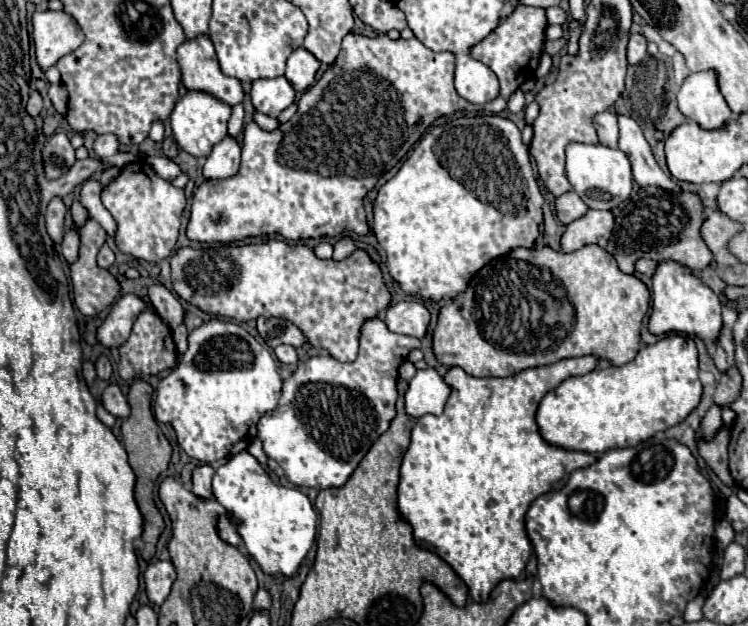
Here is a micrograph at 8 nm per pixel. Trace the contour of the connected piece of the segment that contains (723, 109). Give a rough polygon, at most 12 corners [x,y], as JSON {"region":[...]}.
{"region":[[716,70],[688,74],[680,112],[702,128],[720,128],[732,110]]}

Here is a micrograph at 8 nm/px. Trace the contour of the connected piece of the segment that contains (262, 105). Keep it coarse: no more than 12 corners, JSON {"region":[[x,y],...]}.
{"region":[[284,76],[252,82],[258,112],[278,118],[296,92]]}

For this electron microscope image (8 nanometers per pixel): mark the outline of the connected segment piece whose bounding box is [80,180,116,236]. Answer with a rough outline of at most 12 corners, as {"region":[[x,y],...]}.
{"region":[[100,182],[82,184],[80,202],[90,218],[98,220],[108,236],[116,224],[100,202]]}

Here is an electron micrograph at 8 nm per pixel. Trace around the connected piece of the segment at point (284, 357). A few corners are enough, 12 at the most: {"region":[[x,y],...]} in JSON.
{"region":[[282,344],[274,350],[282,364],[298,362],[294,346]]}

